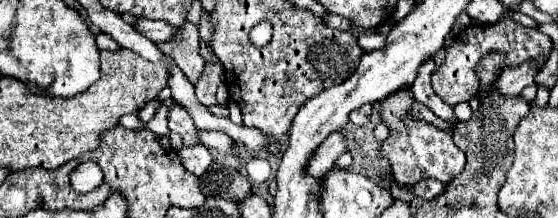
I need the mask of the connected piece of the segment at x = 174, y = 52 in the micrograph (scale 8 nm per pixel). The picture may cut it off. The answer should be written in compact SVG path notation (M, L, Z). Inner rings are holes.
M194 24L184 26L182 36L178 42L174 44L166 44L166 42L156 42L156 46L160 48L162 54L170 56L178 68L186 74L186 78L196 84L202 70L204 70L204 60L200 58L200 36L198 36L198 28Z

